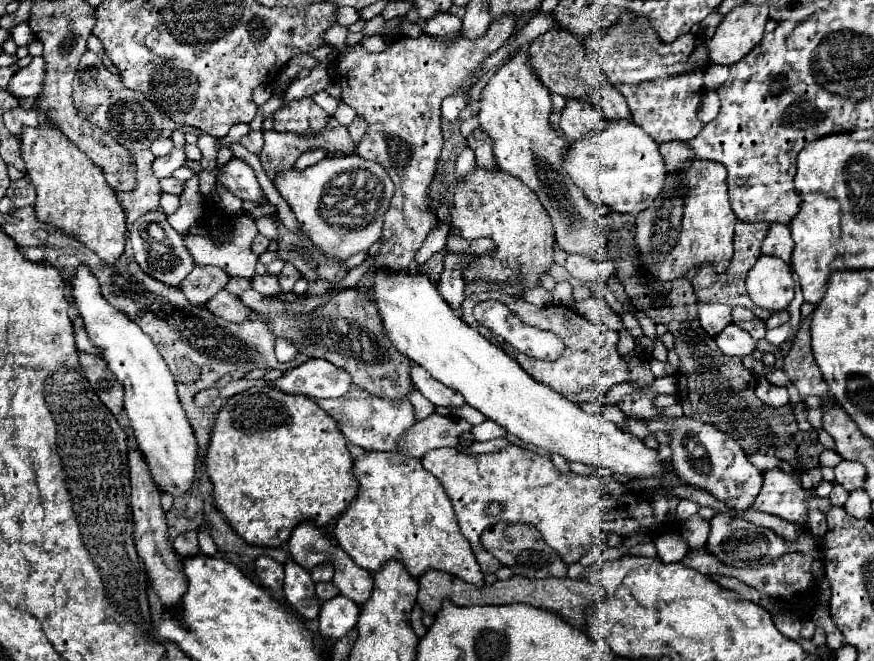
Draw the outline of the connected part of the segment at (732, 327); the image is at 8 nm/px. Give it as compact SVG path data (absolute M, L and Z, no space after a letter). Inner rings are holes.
M728 324L714 336L716 346L728 356L748 356L754 352L754 338L736 324Z

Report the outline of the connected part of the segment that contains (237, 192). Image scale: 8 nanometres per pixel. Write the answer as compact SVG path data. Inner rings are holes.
M232 156L224 166L220 166L216 178L222 188L242 200L258 202L262 198L262 188L254 176L254 170L236 156Z

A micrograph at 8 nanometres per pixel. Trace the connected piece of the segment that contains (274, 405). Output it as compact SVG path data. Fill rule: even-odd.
M254 386L228 398L216 414L204 464L214 486L216 508L254 546L280 546L288 542L292 530L304 520L326 526L358 494L358 482L352 478L352 456L334 420L312 398L286 394L274 386Z

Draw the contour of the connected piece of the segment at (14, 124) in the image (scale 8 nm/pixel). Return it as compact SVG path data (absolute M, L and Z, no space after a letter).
M16 106L16 108L4 112L4 124L14 136L20 136L22 126L38 126L40 124L40 114L34 108Z

